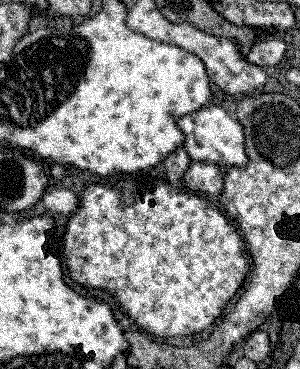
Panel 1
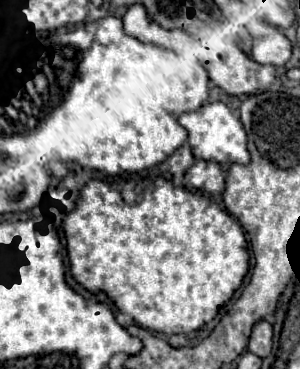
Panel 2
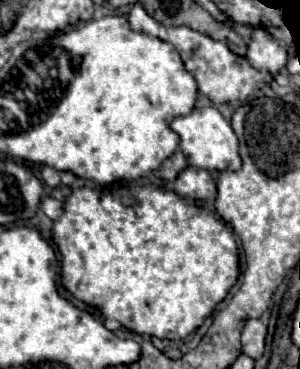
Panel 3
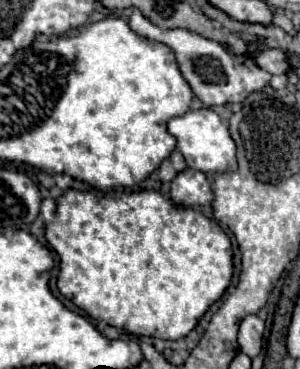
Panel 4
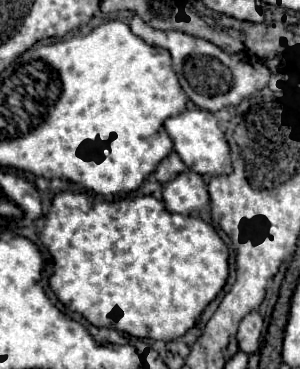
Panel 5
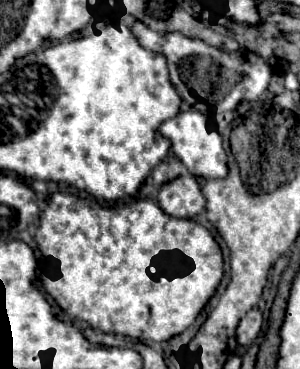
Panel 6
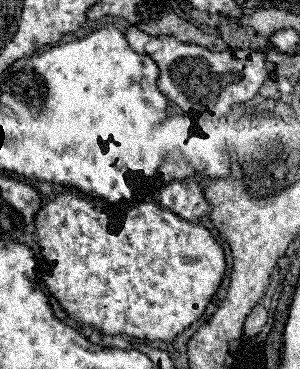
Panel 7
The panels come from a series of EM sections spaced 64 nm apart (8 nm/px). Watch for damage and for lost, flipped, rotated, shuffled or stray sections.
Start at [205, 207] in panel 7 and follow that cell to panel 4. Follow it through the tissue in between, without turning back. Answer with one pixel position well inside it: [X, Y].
[191, 189]

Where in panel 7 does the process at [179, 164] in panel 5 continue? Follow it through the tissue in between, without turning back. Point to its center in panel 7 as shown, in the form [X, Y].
[176, 169]

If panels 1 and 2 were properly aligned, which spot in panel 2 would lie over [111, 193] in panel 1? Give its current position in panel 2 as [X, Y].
[116, 189]

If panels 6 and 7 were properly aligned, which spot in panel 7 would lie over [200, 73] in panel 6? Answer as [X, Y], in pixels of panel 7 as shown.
[193, 74]

